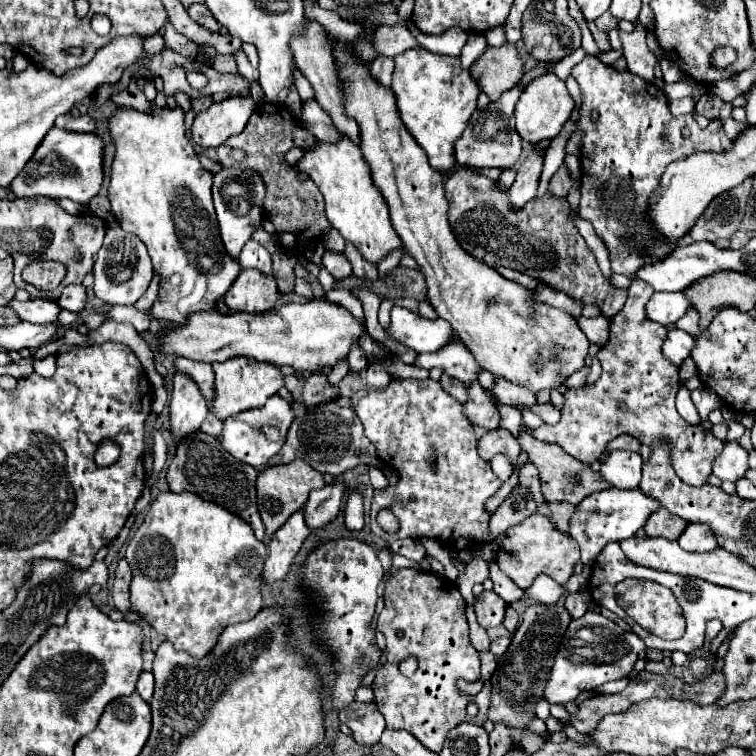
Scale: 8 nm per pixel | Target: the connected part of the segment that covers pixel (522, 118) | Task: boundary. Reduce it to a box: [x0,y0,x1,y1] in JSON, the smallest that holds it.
[514,73,574,143]

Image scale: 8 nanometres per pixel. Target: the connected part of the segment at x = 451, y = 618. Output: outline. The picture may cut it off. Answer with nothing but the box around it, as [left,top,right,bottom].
[372,569,490,753]

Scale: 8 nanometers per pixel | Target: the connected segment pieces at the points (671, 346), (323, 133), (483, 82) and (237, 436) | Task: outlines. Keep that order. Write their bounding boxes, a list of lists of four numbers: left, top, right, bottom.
[[664,329,694,365],[302,99,344,143],[470,43,524,101],[220,395,294,469]]

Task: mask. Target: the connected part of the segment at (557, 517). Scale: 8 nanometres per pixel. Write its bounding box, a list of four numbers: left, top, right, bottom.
[550,503,574,535]

